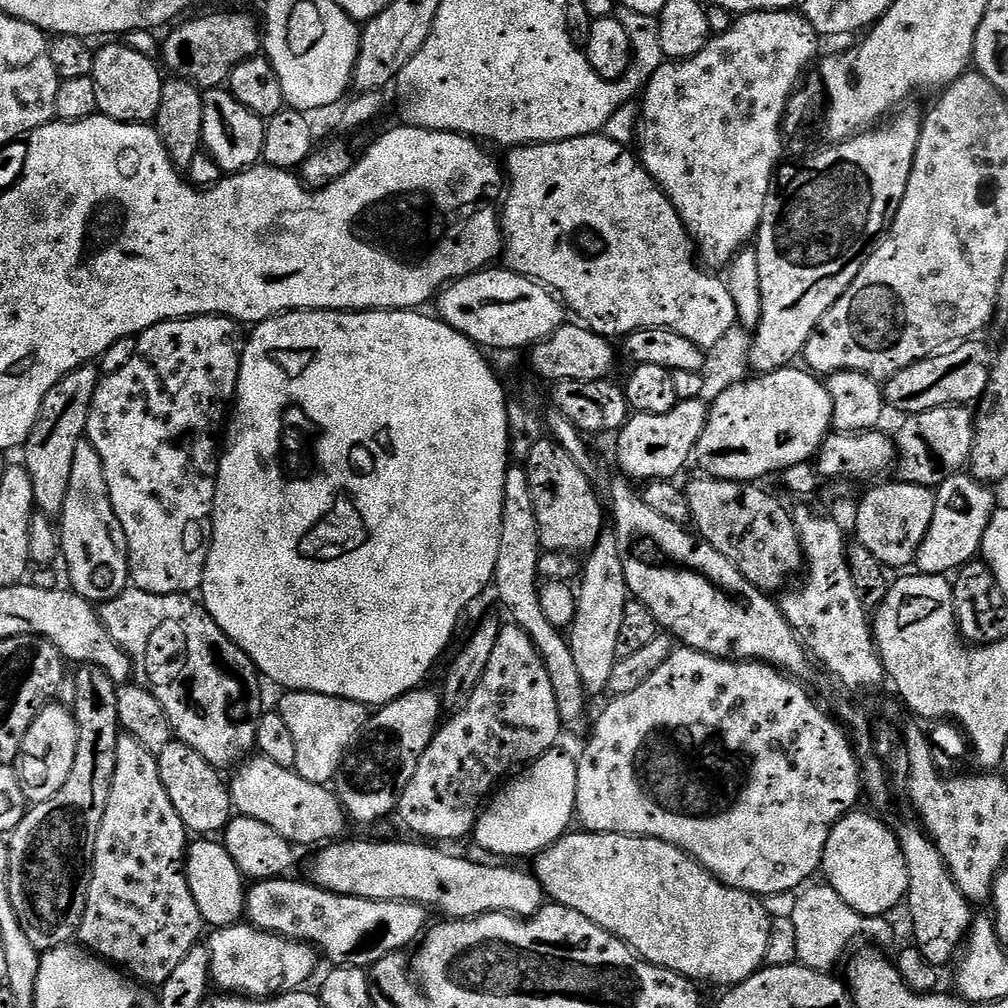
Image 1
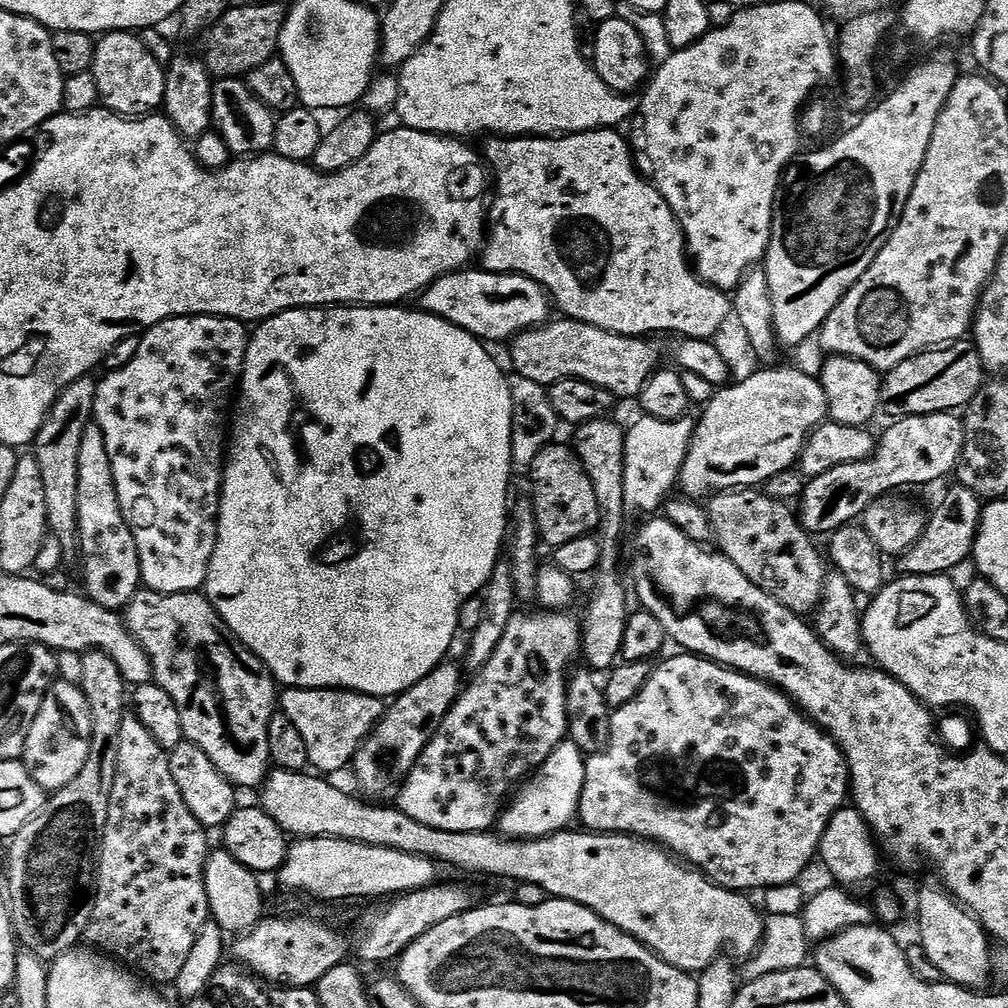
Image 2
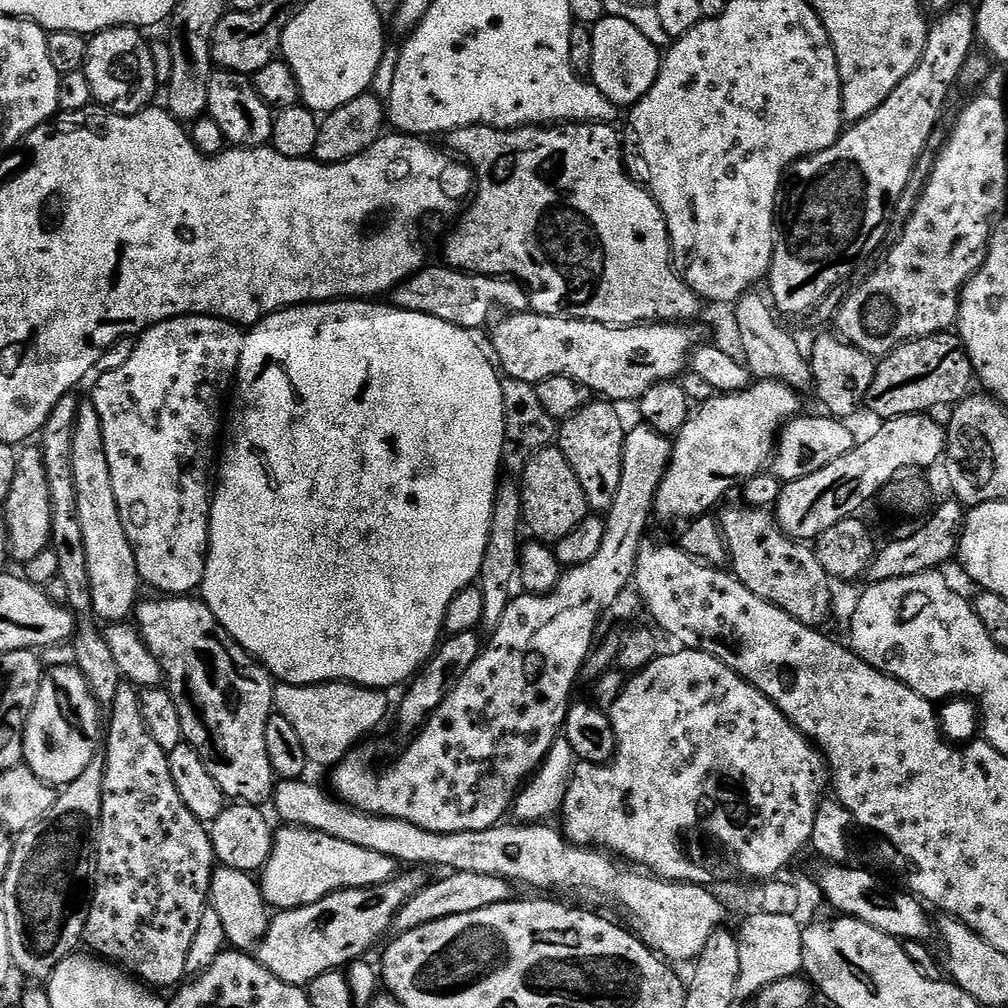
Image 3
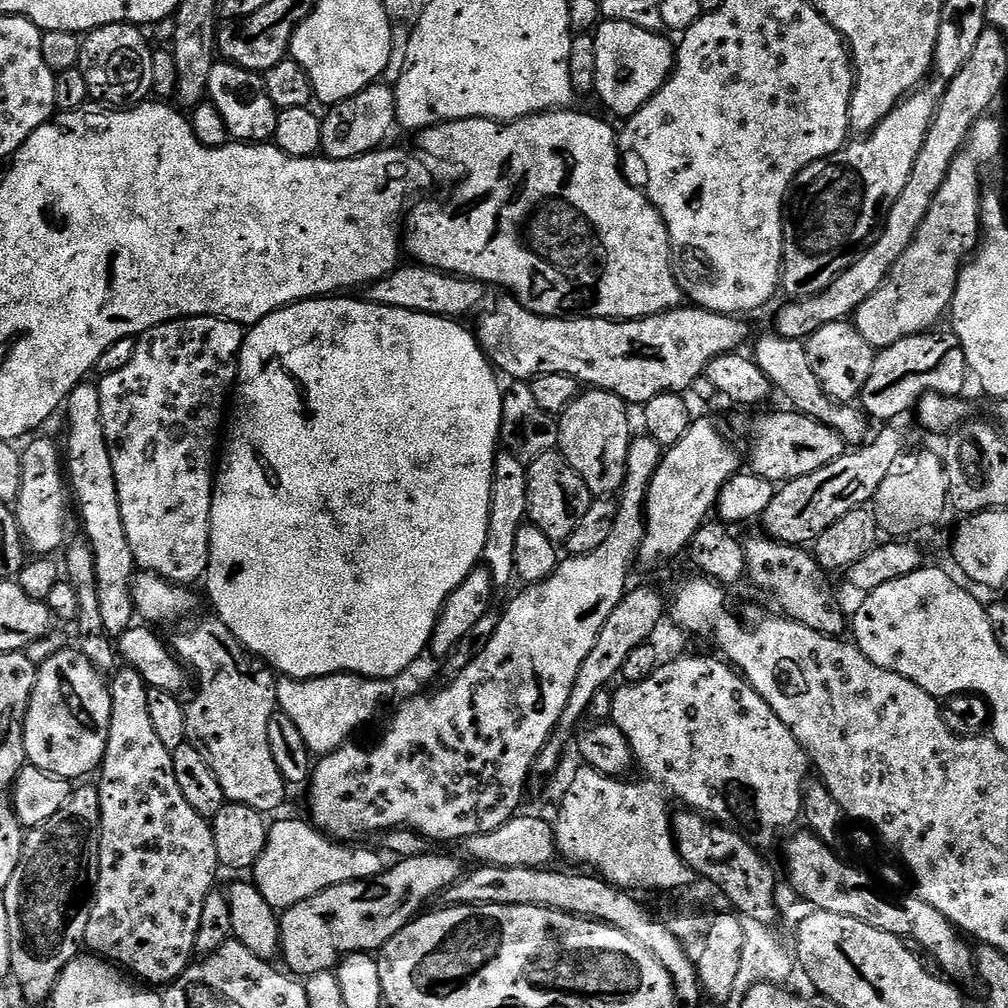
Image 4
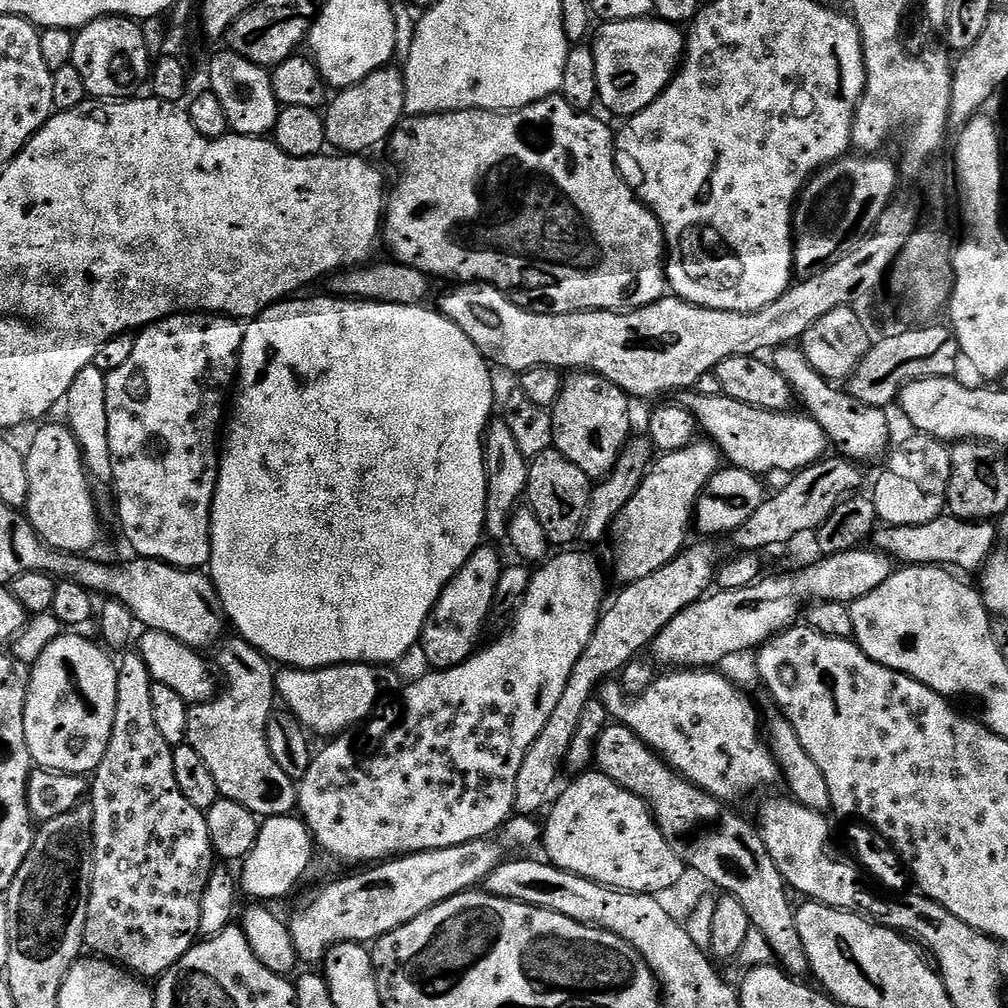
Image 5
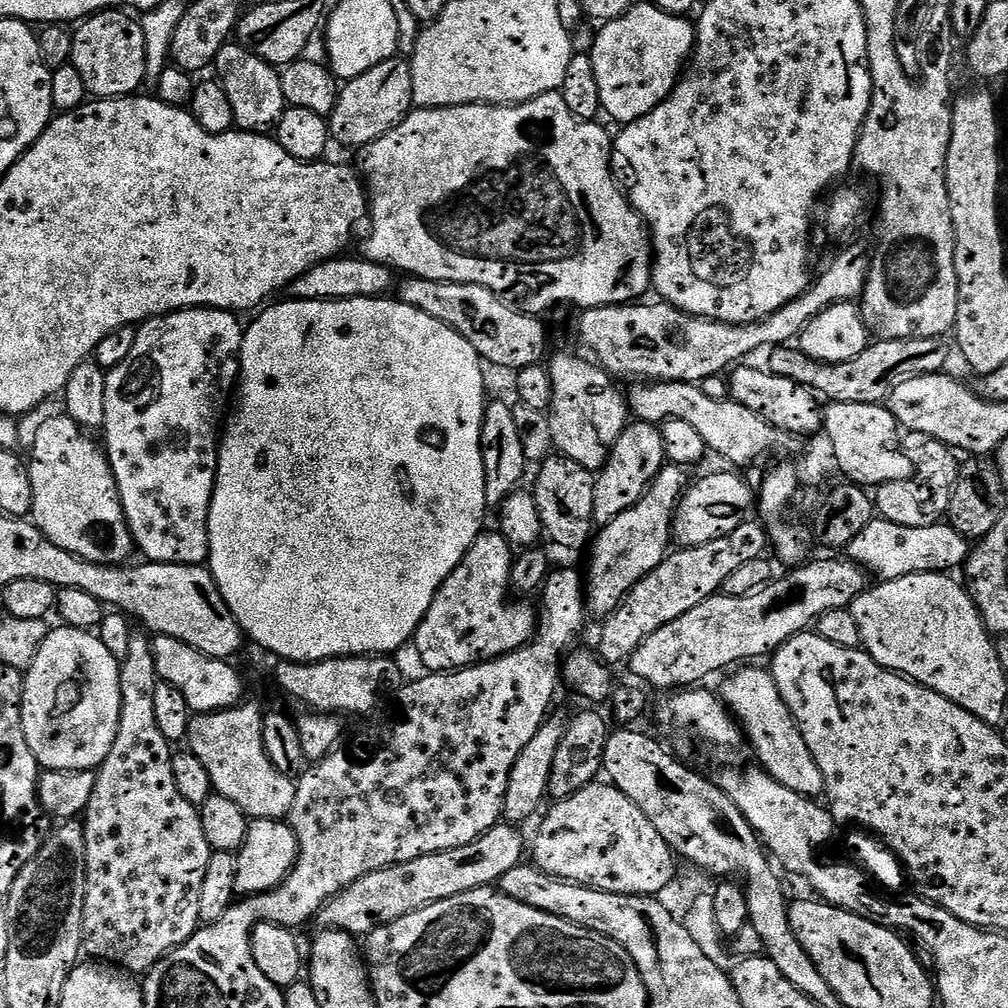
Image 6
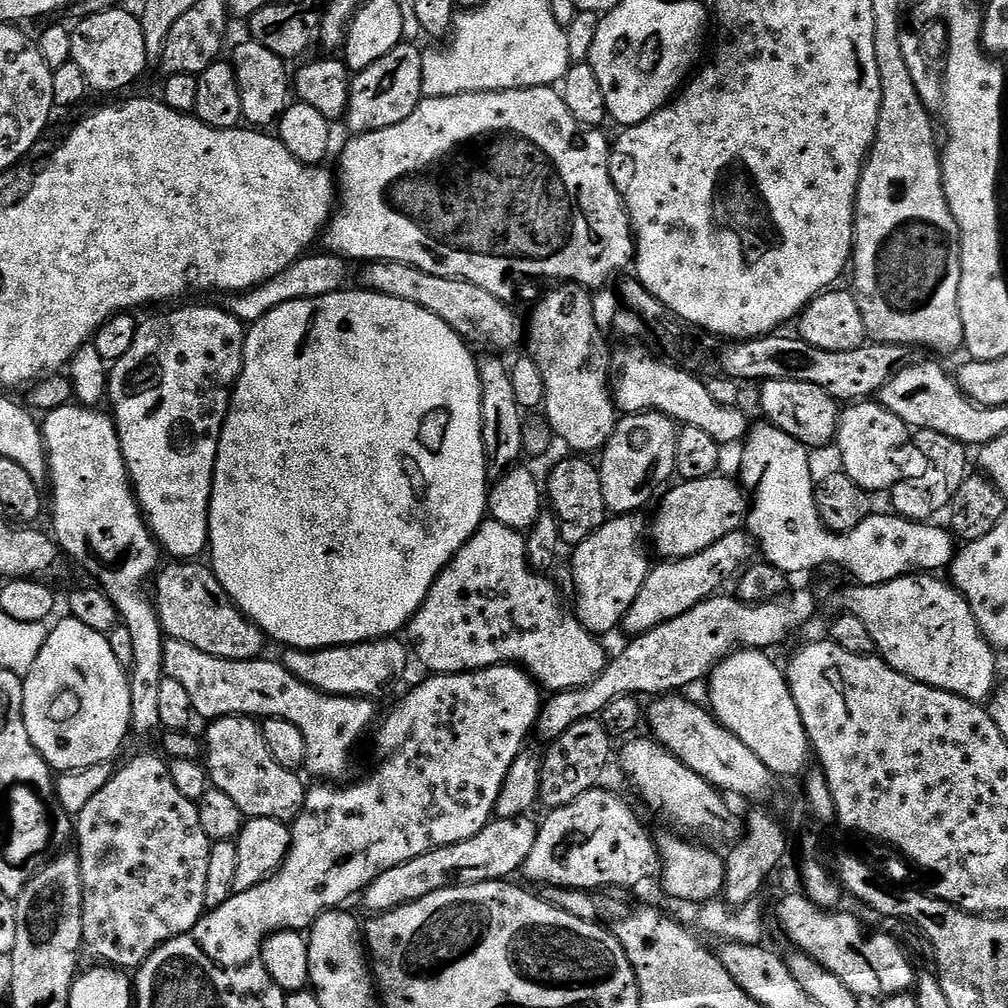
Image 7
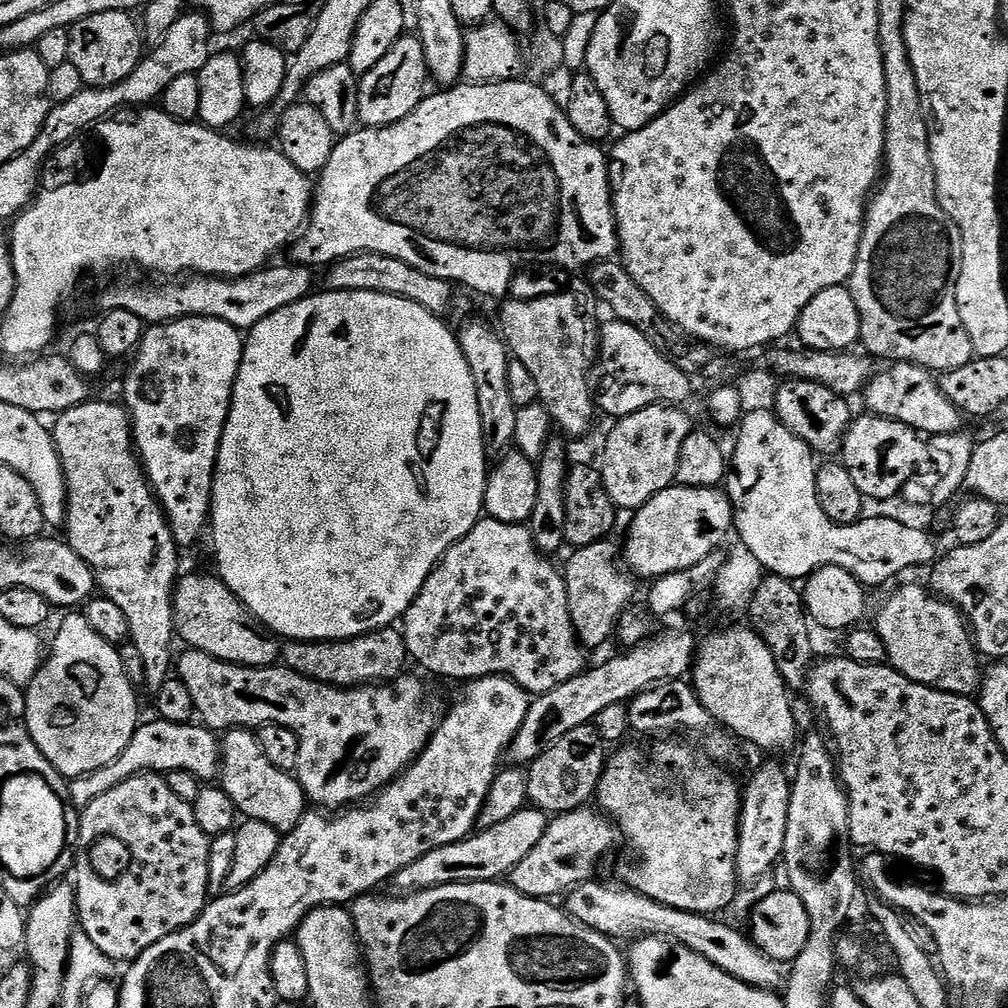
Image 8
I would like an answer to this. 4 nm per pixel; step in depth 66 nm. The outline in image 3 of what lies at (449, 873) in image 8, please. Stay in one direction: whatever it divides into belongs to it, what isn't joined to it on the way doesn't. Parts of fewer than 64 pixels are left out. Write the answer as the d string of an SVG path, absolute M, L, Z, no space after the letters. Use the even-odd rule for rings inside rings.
M423 871L405 872L404 878L393 878L378 886L342 888L313 904L277 911L258 945L261 966L282 982L307 986L322 974L347 969L349 964L367 957L367 952L395 925L398 910L424 888Z

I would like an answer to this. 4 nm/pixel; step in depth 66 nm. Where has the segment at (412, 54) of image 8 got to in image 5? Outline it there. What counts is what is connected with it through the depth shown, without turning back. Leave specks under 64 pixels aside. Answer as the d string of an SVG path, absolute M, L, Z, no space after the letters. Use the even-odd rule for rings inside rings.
M389 66L371 72L362 82L339 89L323 113L326 144L340 154L368 154L371 148L387 141L405 119L406 92L404 73ZM336 96L336 97L335 97ZM332 104L332 105L331 105Z

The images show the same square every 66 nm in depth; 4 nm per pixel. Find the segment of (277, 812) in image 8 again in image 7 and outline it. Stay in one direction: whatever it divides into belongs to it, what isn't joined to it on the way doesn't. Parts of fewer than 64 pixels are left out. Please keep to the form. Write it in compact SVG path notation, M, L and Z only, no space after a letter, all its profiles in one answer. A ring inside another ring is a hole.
M224 716L221 720L211 721L205 728L208 729L202 735L202 752L205 757L208 755L206 767L211 787L227 794L238 805L238 810L244 812L245 817L274 818L285 822L295 820L304 805L306 784L299 780L296 772L286 770L274 762L270 750L266 750L263 727L251 716Z

